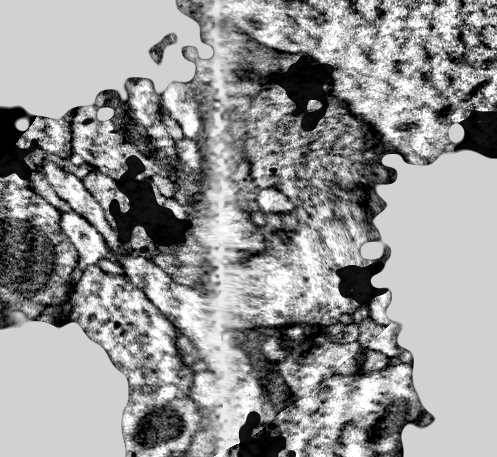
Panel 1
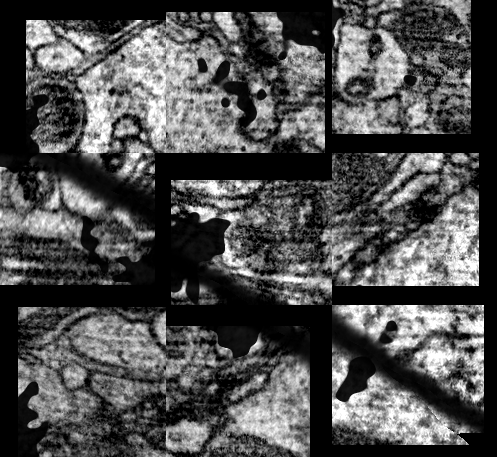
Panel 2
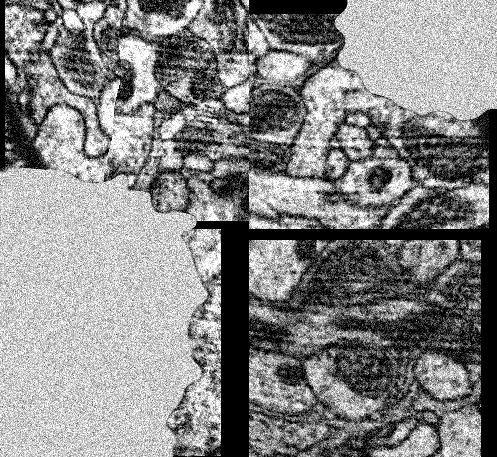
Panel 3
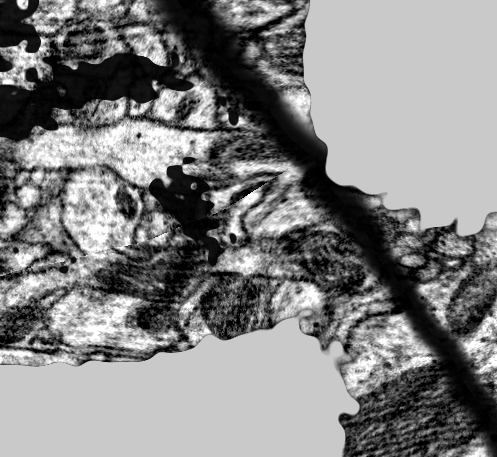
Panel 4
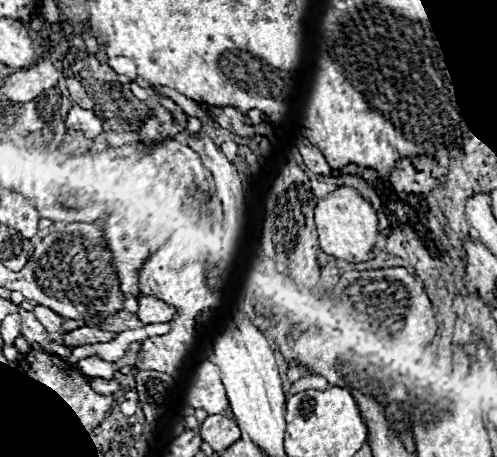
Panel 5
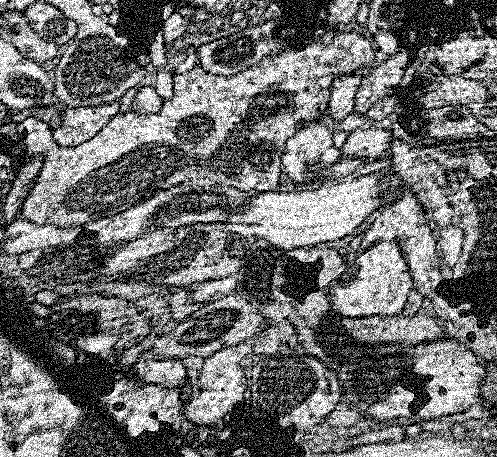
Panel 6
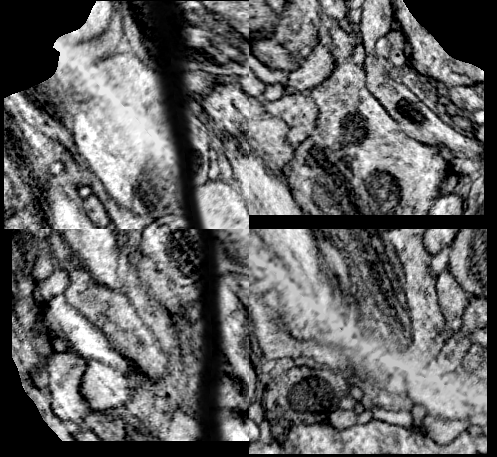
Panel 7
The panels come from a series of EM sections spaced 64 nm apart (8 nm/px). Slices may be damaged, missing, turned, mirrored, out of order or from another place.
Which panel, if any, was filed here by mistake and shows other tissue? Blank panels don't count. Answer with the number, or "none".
1

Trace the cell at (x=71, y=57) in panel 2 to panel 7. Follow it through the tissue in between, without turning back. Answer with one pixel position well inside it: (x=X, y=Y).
(x=333, y=7)

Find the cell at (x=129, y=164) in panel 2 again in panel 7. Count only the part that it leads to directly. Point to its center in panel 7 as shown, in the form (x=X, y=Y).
(x=296, y=110)

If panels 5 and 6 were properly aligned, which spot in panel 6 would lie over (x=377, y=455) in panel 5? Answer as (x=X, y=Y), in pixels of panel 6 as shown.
(x=412, y=317)

